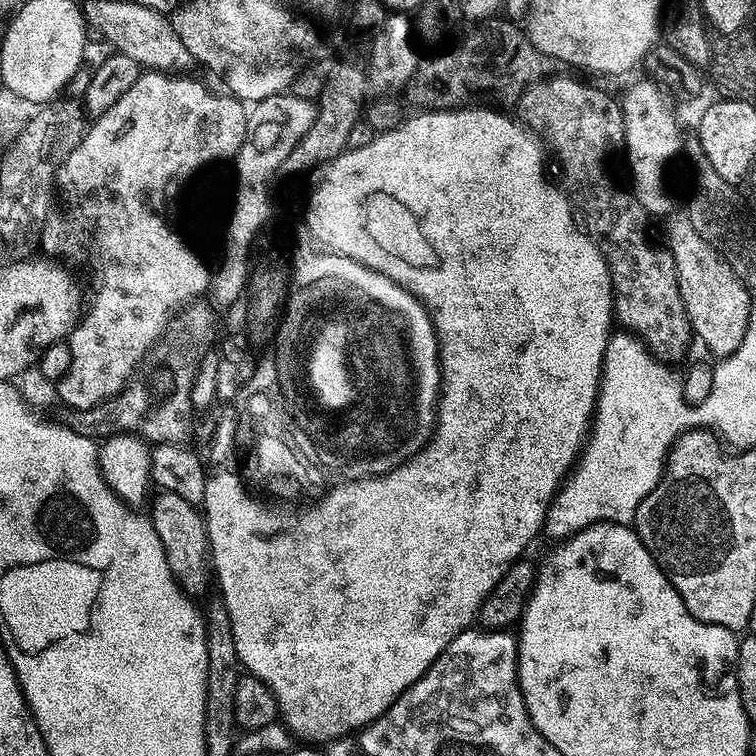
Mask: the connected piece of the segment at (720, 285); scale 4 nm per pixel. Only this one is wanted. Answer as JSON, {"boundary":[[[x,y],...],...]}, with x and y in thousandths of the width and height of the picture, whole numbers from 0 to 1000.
{"boundary":[[[889,288],[882,292],[884,317],[881,327],[894,343],[897,378],[902,389],[902,399],[907,405],[907,415],[915,427],[919,448],[926,450],[947,470],[947,474],[968,471],[976,458],[981,458],[981,447],[987,447],[987,437],[992,426],[992,415],[997,410],[996,393],[989,390],[984,376],[966,357],[966,352],[944,332],[913,299],[909,288]]]}

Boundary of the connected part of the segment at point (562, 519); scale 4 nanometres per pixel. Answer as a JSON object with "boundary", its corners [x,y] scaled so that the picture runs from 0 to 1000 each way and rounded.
{"boundary":[[[824,437],[816,440],[816,444],[815,440],[806,443],[799,464],[799,483],[794,485],[794,509],[788,520],[780,575],[759,618],[751,624],[725,668],[717,704],[721,710],[731,709],[731,716],[735,717],[759,704],[779,698],[782,693],[803,690],[835,694],[853,653],[873,636],[884,594],[902,570],[898,550],[913,542],[911,534],[905,530],[901,501],[889,495],[890,488],[873,480],[840,444]]]}

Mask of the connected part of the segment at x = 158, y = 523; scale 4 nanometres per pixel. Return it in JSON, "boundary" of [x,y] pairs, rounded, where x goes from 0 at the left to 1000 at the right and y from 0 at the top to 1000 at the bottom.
{"boundary":[[[216,648],[205,653],[208,656],[201,667],[198,687],[217,724],[222,747],[245,783],[250,786],[267,783],[274,778],[275,767],[278,772],[275,700],[269,681],[262,676],[261,668],[246,664],[246,659],[235,653]]]}

